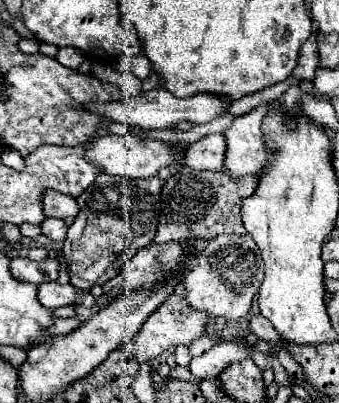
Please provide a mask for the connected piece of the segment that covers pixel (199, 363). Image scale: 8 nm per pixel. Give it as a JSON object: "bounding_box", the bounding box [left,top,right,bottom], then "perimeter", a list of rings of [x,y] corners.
{"bounding_box":[188,341,250,381],"perimeter":[[[218,341],[208,353],[204,353],[200,357],[194,357],[190,361],[188,369],[200,381],[216,379],[224,367],[228,367],[234,361],[242,361],[244,357],[248,357],[248,353],[250,353],[248,349],[238,347],[230,341]]]}

